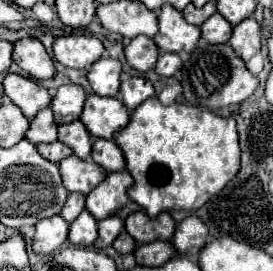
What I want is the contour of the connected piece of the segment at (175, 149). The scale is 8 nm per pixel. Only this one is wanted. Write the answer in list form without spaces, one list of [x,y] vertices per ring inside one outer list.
[[[150,97],[130,113],[130,123],[114,133],[114,143],[122,149],[126,169],[134,179],[128,195],[148,217],[172,209],[200,209],[240,169],[238,131],[232,117],[224,119],[184,103],[162,105],[158,97]]]

